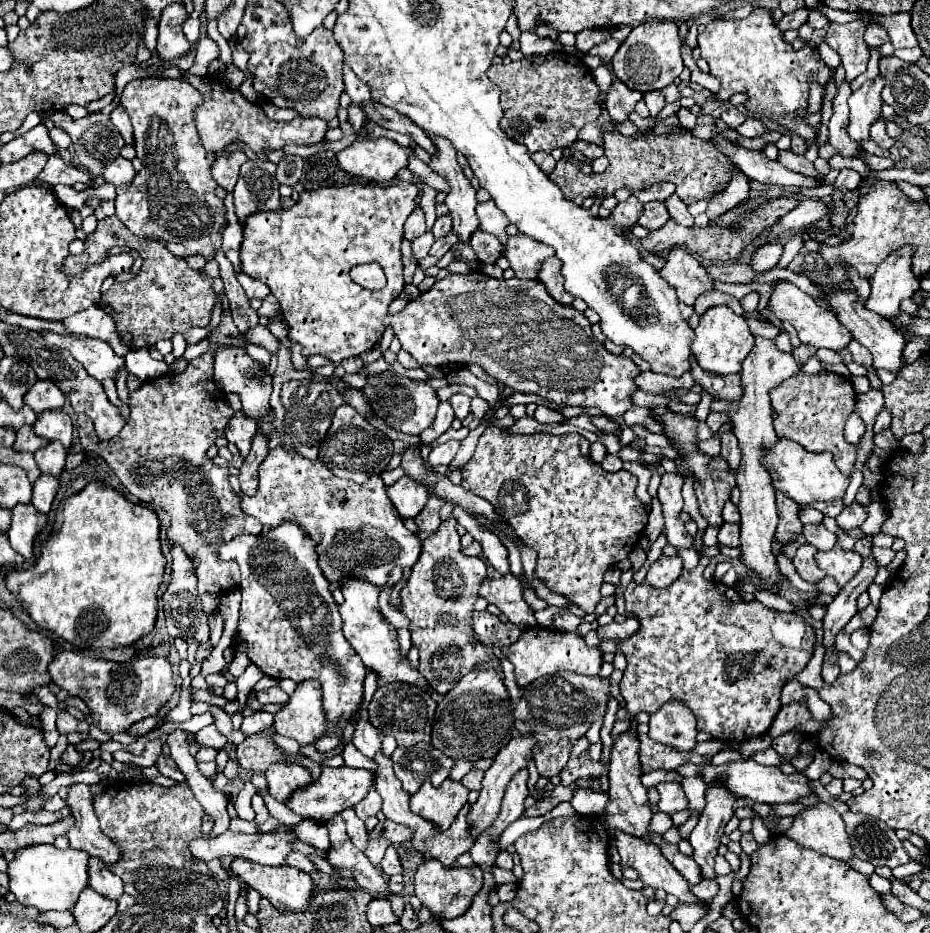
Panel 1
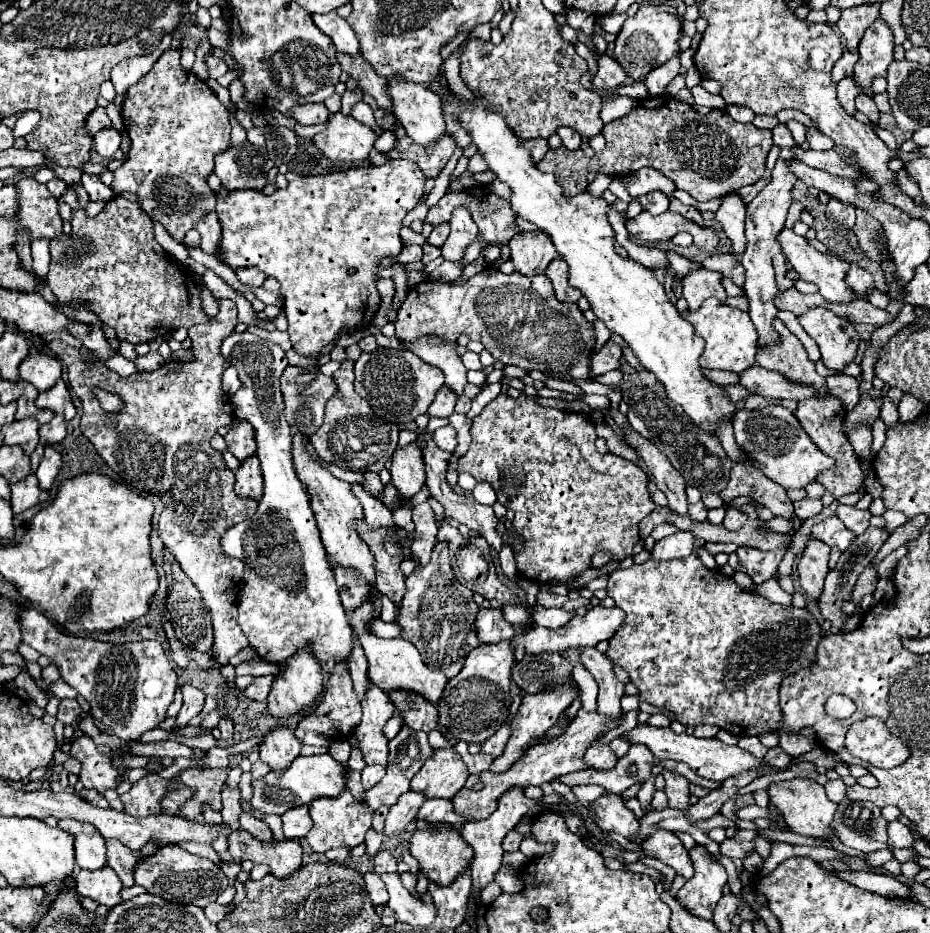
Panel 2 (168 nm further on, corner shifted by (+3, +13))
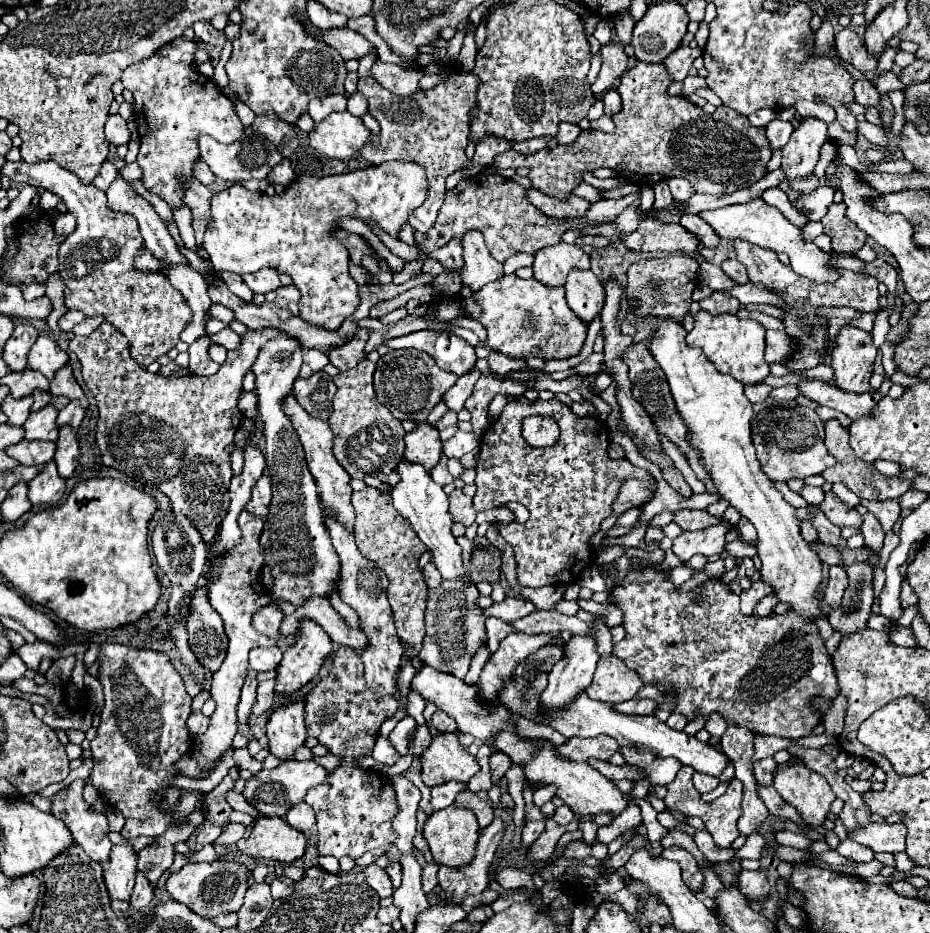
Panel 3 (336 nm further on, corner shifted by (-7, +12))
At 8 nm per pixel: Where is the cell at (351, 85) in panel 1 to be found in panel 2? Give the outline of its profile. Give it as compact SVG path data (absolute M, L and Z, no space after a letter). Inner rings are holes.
M329 12L329 14L311 14L311 16L313 16L315 26L333 40L337 52L347 54L347 56L357 56L359 54L357 36L355 36L351 26L341 16L337 16L335 12Z

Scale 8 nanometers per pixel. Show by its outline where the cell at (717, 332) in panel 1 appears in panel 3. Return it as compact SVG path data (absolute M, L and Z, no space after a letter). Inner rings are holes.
M699 311L695 317L695 327L687 333L687 345L703 349L705 357L717 367L719 373L727 373L735 377L743 385L759 385L769 375L769 365L763 359L765 351L765 329L757 321L739 319L737 315L709 315Z

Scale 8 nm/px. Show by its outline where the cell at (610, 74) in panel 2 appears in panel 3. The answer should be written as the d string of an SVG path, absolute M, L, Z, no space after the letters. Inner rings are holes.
M611 41L607 45L601 45L601 57L603 57L603 65L601 71L595 79L595 83L591 85L591 91L595 97L601 97L605 91L609 91L615 81L627 71L629 67L629 57L623 51L623 45L617 41Z

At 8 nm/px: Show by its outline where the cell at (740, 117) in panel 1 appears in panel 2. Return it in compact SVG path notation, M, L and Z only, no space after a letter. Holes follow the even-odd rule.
M731 104L727 106L727 112L737 120L737 122L751 122L755 118L753 110L745 108L745 106L737 106L737 104Z

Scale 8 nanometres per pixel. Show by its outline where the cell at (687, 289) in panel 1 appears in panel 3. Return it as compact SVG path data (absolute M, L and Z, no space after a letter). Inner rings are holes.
M721 291L703 299L699 305L709 315L721 315L721 313L733 313L735 315L739 311L739 301L735 297L729 297L727 293L721 293Z

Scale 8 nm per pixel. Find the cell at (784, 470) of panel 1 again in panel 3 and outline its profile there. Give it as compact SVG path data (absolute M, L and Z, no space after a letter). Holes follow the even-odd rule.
M767 399L765 403L757 403L753 407L753 445L757 449L757 459L761 463L763 473L771 481L787 481L787 479L805 479L809 475L819 475L827 467L835 465L835 459L827 453L825 447L825 423L819 415L809 409L801 407L795 399L793 401L777 401Z

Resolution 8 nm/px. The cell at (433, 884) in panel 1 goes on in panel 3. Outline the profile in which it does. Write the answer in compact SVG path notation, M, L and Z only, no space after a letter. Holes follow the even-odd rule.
M451 805L443 811L433 811L423 825L423 837L429 843L435 863L449 865L449 867L463 867L467 863L471 863L471 859L475 857L475 847L477 847L477 839L479 839L477 817L475 817L475 813L471 813L471 809L465 809L459 805Z

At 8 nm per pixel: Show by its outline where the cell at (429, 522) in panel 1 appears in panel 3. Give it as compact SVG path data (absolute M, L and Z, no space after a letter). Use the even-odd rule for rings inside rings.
M433 561L425 565L423 575L425 575L425 583L427 583L427 587L429 587L429 589L437 589L437 587L441 585L441 581L443 581L443 579L439 577L439 571L435 569L435 563L433 563Z

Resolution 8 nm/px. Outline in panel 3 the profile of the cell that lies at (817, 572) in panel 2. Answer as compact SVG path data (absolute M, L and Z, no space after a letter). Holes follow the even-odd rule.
M833 565L829 567L829 583L825 591L825 601L831 609L841 609L841 597L847 589L847 573L843 567Z

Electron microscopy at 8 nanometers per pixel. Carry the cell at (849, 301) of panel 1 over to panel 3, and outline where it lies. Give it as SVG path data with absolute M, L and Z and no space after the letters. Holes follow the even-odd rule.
M761 197L753 199L749 203L743 203L743 205L729 205L729 207L721 207L721 209L715 209L715 211L701 211L699 217L703 217L703 221L707 221L707 225L711 225L719 237L745 239L745 241L755 243L759 247L773 249L775 253L787 253L795 273L799 273L799 275L803 275L803 277L807 277L811 281L829 283L829 281L839 279L837 269L829 265L831 255L823 253L813 243L803 241L799 227L795 227L787 217L783 217L781 211L767 205Z

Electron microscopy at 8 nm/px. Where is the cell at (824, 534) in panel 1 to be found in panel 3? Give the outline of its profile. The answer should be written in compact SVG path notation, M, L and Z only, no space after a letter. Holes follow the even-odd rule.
M803 485L803 489L799 491L801 493L801 497L807 501L807 503L811 503L811 505L821 505L821 501L823 501L823 491L821 491L821 487L811 487L811 485Z

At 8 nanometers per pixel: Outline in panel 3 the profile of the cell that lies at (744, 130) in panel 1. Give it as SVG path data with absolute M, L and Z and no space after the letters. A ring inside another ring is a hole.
M774 119L767 125L767 139L769 139L769 145L773 151L777 149L783 149L783 145L787 145L789 137L793 133L793 125L789 121L783 121L781 119Z

